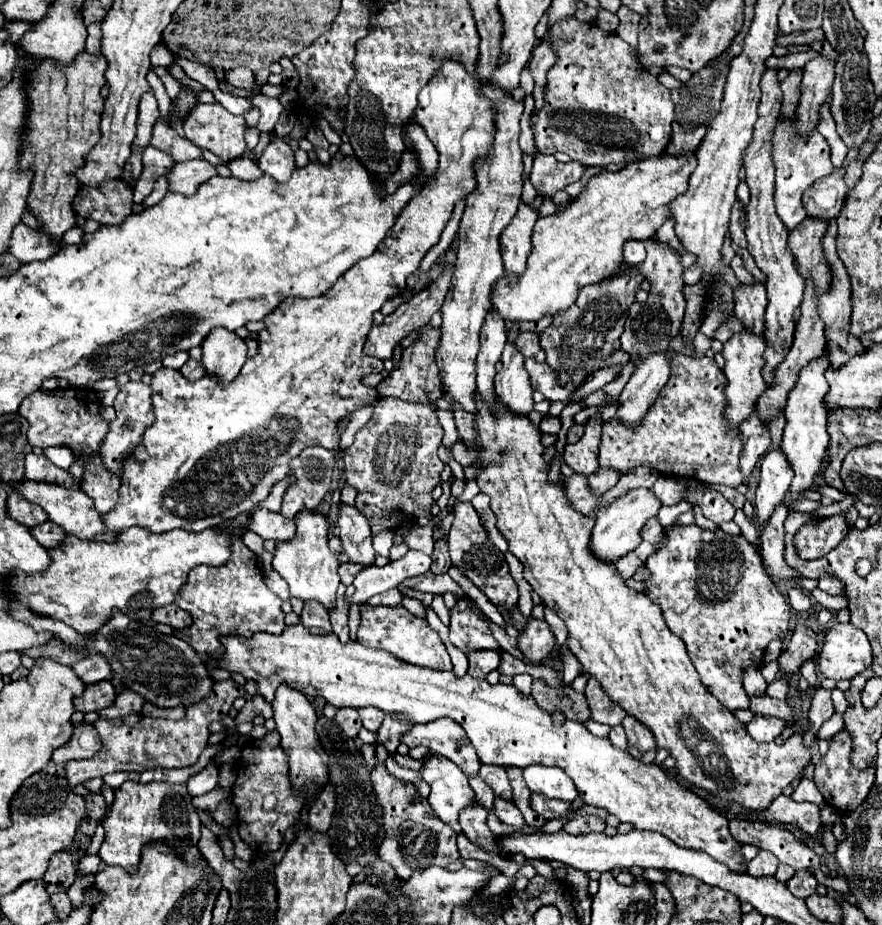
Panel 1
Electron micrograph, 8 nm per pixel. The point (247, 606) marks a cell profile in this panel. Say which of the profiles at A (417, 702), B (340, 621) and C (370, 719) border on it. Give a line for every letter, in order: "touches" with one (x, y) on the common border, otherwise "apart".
A: touches (244, 637)
B: apart
C: apart

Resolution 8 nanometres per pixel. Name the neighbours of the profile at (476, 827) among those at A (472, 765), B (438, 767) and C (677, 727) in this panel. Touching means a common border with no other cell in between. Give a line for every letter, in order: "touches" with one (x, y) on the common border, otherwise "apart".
A: apart
B: touches (461, 812)
C: apart

